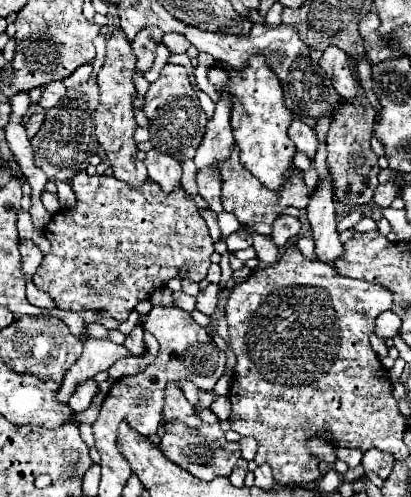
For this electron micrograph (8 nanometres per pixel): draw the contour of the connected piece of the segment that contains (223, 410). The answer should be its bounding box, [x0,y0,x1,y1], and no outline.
[209,396,231,420]

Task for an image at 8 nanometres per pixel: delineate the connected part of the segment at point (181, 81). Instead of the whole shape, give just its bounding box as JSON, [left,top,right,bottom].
[143,64,207,160]

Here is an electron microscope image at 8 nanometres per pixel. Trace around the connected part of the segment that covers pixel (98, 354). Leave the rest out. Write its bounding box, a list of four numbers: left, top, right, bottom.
[57,338,129,402]

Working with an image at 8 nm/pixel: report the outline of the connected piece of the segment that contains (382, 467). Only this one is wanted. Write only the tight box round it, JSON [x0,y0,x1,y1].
[361,448,395,480]

